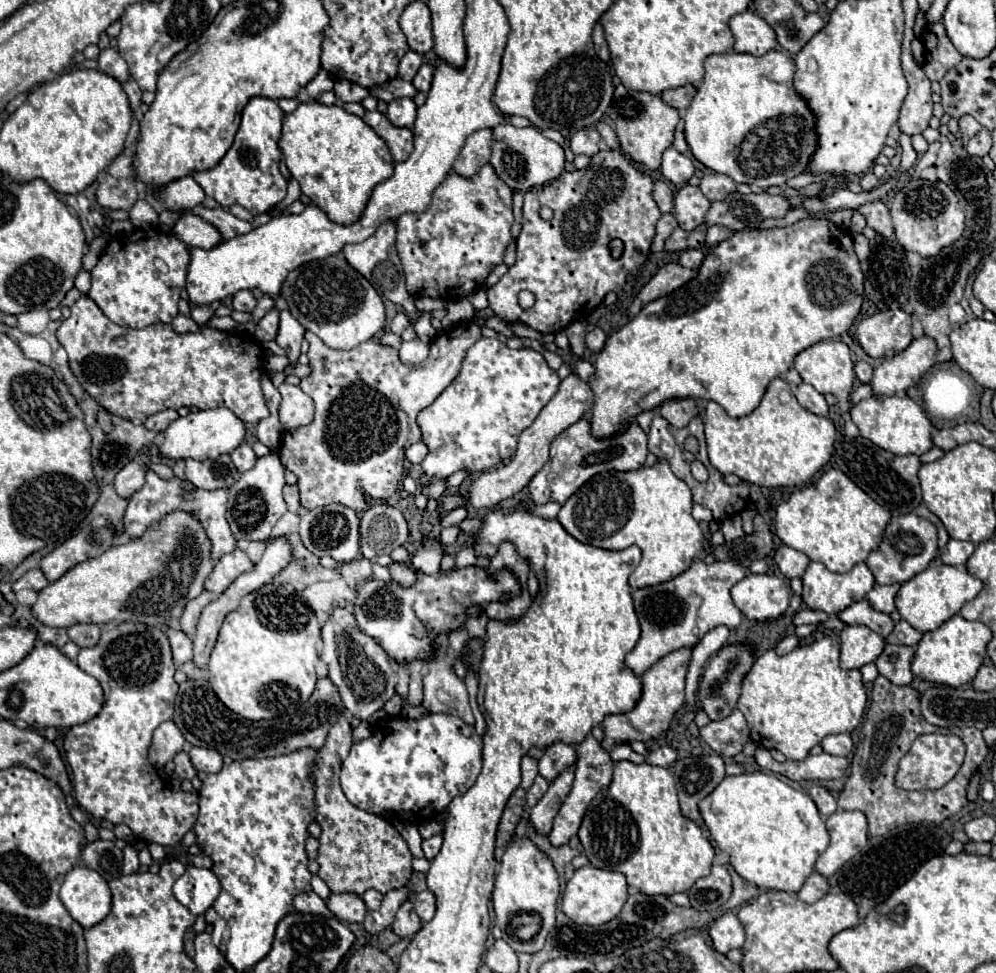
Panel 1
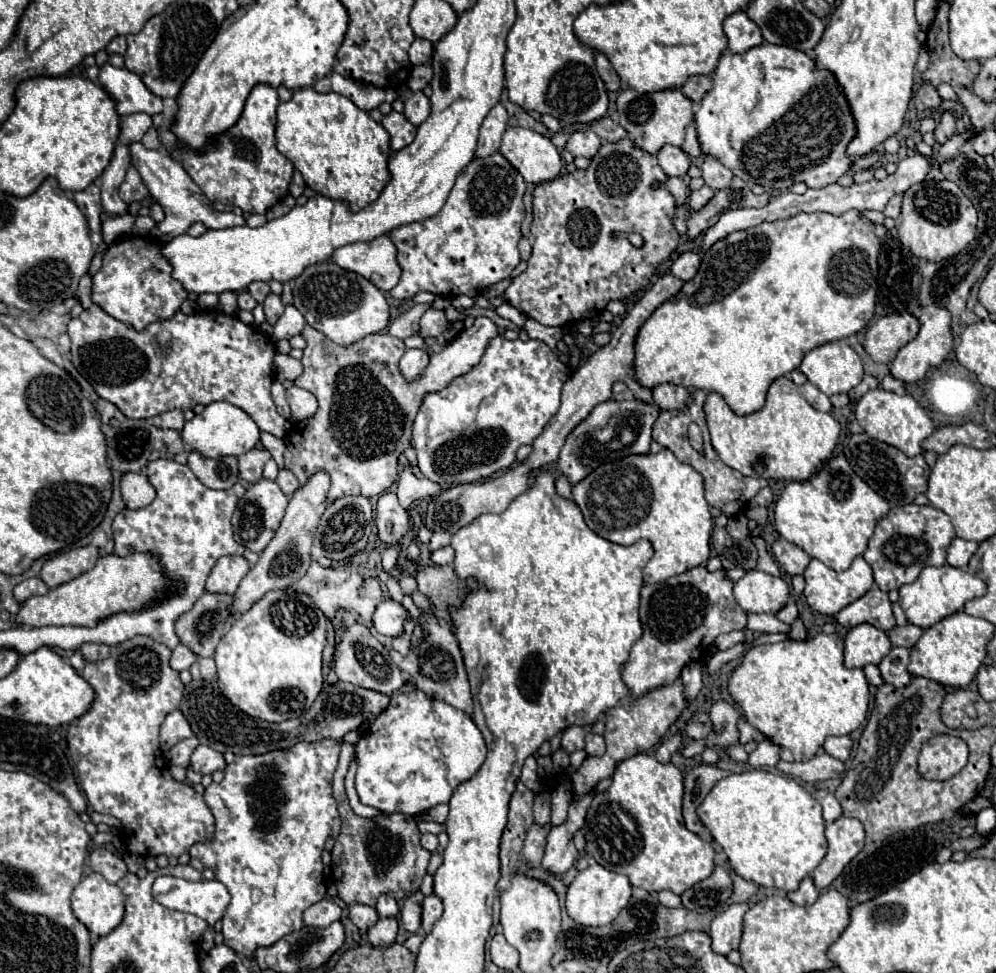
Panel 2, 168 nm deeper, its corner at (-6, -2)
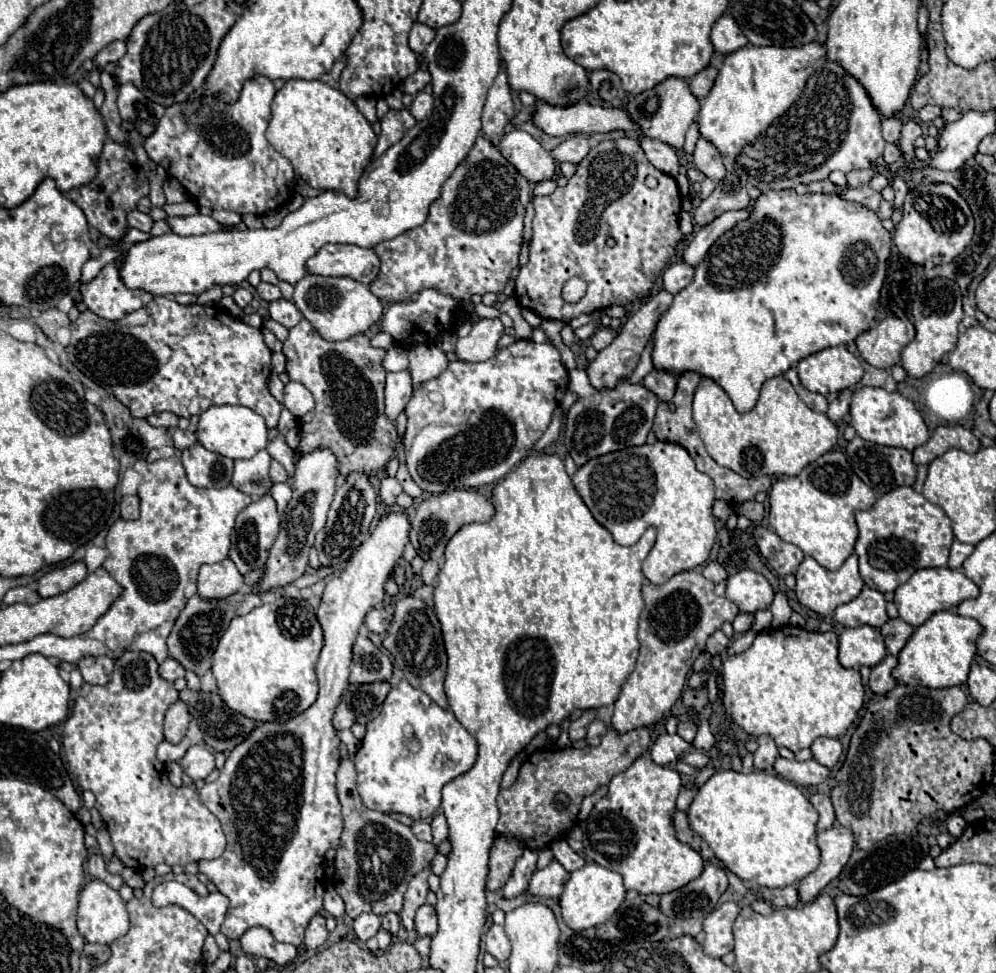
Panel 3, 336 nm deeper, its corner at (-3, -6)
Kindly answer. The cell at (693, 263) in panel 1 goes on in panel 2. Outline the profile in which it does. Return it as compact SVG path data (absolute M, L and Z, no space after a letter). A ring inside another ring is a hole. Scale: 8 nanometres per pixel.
M683 252L671 266L671 272L681 278L681 280L691 280L697 270L699 270L699 264L701 264L701 256L695 254L695 252Z

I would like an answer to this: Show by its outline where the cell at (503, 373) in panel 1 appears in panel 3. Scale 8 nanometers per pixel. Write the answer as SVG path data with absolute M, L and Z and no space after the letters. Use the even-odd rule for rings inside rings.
M518 340L484 362L450 362L440 376L414 388L412 398L406 404L408 424L402 444L406 452L406 468L412 480L430 494L442 494L454 488L492 486L500 482L532 452L534 444L548 428L558 400L566 392L566 384L568 372L560 360L560 352L552 344L536 344L532 340Z

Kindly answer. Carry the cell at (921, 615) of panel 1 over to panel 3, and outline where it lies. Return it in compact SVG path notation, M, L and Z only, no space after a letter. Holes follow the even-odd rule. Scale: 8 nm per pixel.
M942 566L942 568L922 568L922 570L916 570L906 584L902 584L902 586L896 588L896 592L894 592L894 604L896 604L898 612L900 612L900 618L904 622L908 622L910 626L918 628L934 612L950 610L950 608L958 606L962 600L976 598L978 594L980 594L978 586L970 578L966 578L962 572L950 570L948 566Z

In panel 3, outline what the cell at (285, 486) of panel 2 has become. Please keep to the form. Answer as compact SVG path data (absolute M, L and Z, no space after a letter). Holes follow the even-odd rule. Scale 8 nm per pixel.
M272 460L272 464L270 464L270 478L272 478L274 484L288 480L288 474L286 474L284 466L282 466L278 460Z

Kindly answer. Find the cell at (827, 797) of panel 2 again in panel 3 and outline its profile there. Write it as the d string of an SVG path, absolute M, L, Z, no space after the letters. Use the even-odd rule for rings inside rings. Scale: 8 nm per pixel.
M812 794L812 796L810 796L810 802L814 804L814 808L816 808L818 814L820 814L818 830L832 828L832 824L834 824L836 818L834 818L834 808L832 808L830 796L826 796L826 794Z

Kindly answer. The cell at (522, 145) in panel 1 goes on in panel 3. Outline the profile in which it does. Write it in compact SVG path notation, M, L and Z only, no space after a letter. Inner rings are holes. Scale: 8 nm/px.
M510 130L498 144L502 156L528 180L528 182L544 182L554 178L556 162L528 132Z

